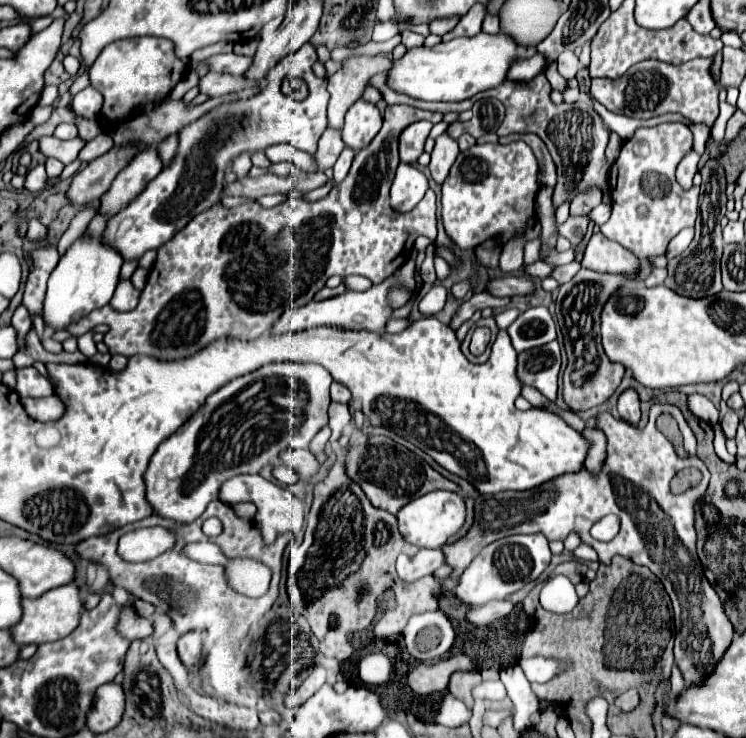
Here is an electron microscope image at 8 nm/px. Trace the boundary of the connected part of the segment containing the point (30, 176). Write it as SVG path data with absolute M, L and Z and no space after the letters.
M44 164L37 165L27 173L24 187L30 191L41 191L46 188L47 178Z

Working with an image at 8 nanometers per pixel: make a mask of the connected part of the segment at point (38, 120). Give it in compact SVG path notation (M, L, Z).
M36 105L31 111L31 121L35 126L38 126L46 121L49 121L49 117L53 112L53 106L40 106Z

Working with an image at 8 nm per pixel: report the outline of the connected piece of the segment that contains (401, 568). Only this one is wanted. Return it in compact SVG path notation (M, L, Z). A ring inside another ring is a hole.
M419 549L417 555L399 555L397 557L397 573L403 581L417 581L425 575L431 575L435 569L443 565L441 549Z

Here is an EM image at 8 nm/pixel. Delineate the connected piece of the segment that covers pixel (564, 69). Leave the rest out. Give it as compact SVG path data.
M563 51L557 57L557 71L565 77L565 79L573 79L579 71L579 59L573 51Z

